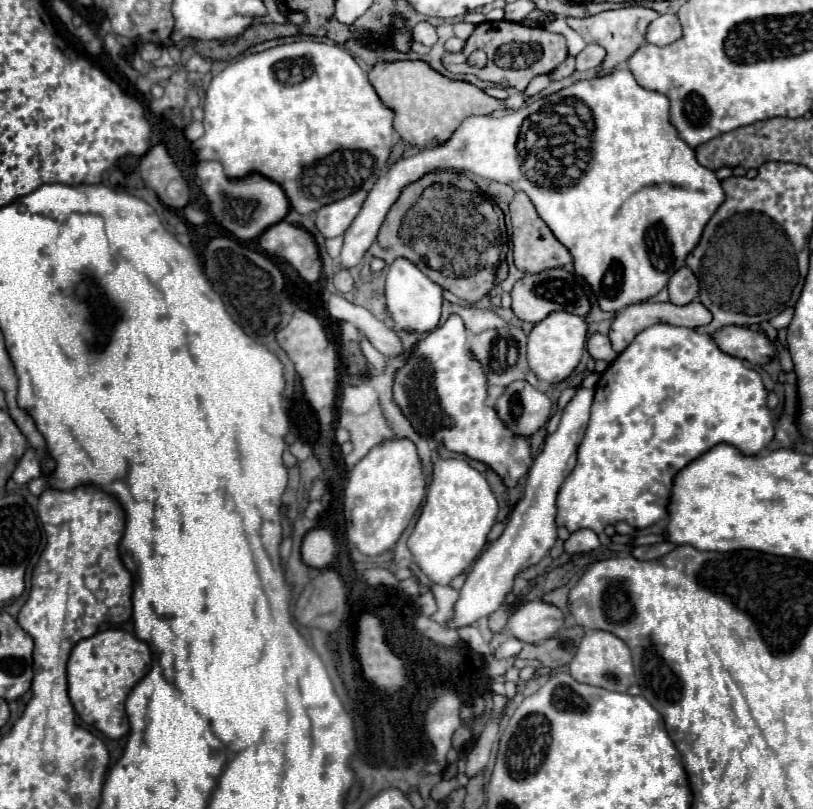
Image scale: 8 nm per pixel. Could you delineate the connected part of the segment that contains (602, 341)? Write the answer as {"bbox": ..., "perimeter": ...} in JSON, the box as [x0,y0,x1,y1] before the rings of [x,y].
{"bbox":[586,334,616,362],"perimeter":[[[592,334],[590,338],[588,338],[588,344],[586,344],[586,348],[588,348],[588,352],[590,352],[590,356],[594,358],[594,360],[604,360],[604,362],[612,362],[614,358],[616,358],[616,352],[612,350],[612,346],[610,346],[610,340],[608,340],[608,336],[604,336],[604,334]]]}

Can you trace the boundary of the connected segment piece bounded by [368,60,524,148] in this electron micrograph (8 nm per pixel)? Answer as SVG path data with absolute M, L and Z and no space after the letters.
M422 60L376 64L370 70L368 78L376 94L380 96L382 104L394 112L394 130L400 134L400 138L406 144L412 144L418 148L438 146L446 142L454 134L454 130L460 126L460 122L468 116L492 114L502 108L518 110L524 104L522 92L514 92L506 100L498 100L468 82L444 78Z

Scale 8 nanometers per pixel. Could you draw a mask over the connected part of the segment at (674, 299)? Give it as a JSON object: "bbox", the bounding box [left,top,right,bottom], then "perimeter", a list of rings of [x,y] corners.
{"bbox":[668,266,698,306],"perimeter":[[[686,266],[676,270],[676,274],[672,274],[672,278],[668,280],[668,294],[672,304],[682,306],[692,302],[698,296],[698,280],[692,270],[688,270]]]}

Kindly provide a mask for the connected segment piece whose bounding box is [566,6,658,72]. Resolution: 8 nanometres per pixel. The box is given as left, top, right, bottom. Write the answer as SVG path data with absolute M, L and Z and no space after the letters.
M624 6L618 10L606 10L588 18L566 18L566 24L576 30L586 44L598 44L602 48L606 48L606 60L602 64L604 72L610 72L614 66L618 66L620 62L628 60L642 44L644 44L644 32L646 26L658 16L656 10L646 8L646 6Z

